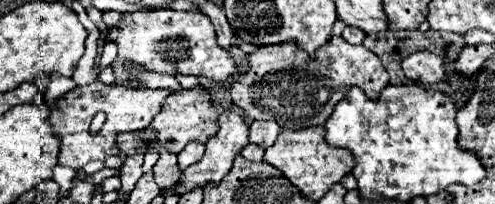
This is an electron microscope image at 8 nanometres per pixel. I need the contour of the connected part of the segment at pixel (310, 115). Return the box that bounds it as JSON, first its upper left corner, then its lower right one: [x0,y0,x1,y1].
[231,37,389,129]

